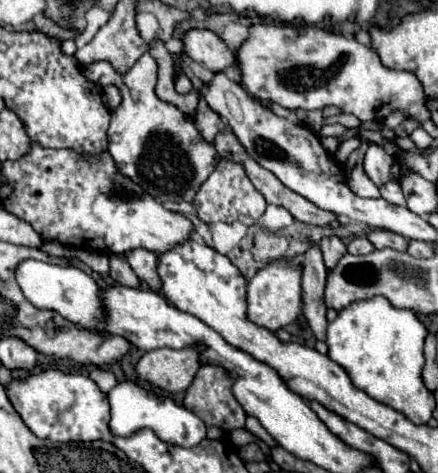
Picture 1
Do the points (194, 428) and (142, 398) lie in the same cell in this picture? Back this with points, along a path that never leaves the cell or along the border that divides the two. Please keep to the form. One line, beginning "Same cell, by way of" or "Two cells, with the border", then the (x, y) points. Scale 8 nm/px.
Same cell, by way of (189, 420), (169, 417)

